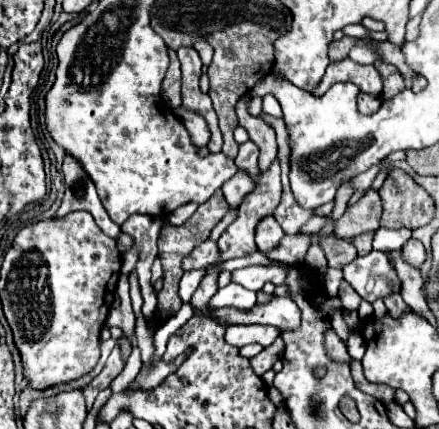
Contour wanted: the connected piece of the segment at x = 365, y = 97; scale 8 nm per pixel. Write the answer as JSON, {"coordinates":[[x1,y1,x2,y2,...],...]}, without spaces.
{"coordinates":[[360,94,358,96,358,110,362,114,372,114,380,108,382,104,382,98,380,96,370,96,370,94]]}

